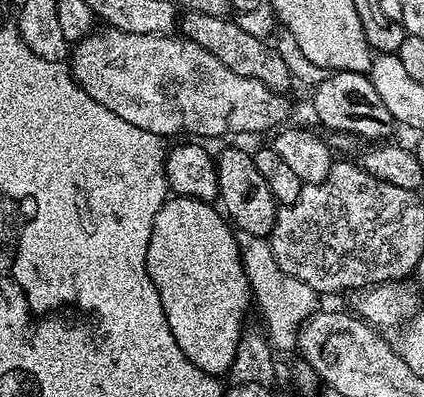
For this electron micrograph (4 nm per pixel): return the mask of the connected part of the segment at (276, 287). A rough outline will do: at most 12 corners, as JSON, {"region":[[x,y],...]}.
{"region":[[239,230],[252,299],[278,353],[297,348],[319,293],[280,269],[266,237]]}

